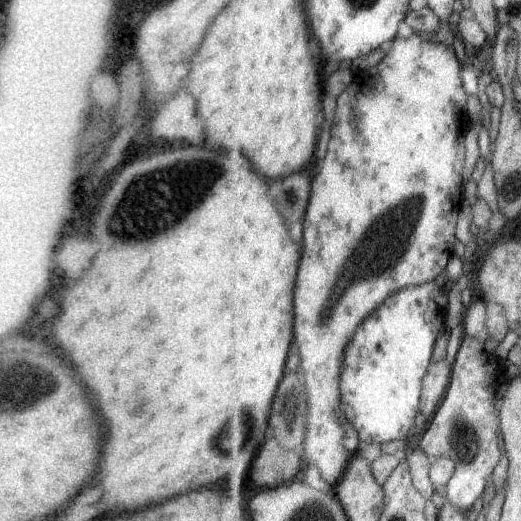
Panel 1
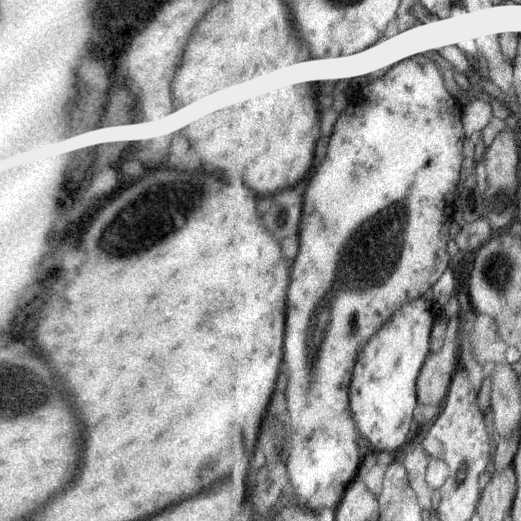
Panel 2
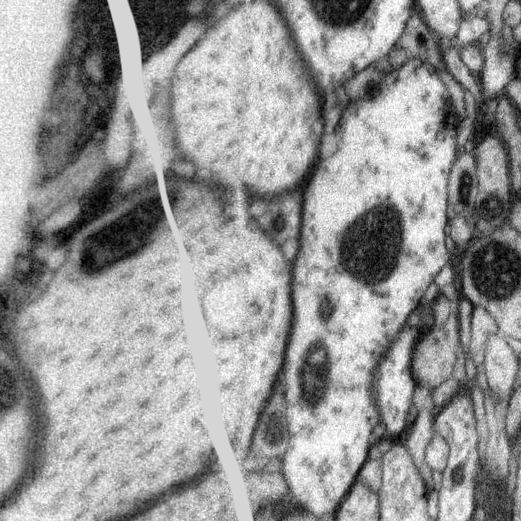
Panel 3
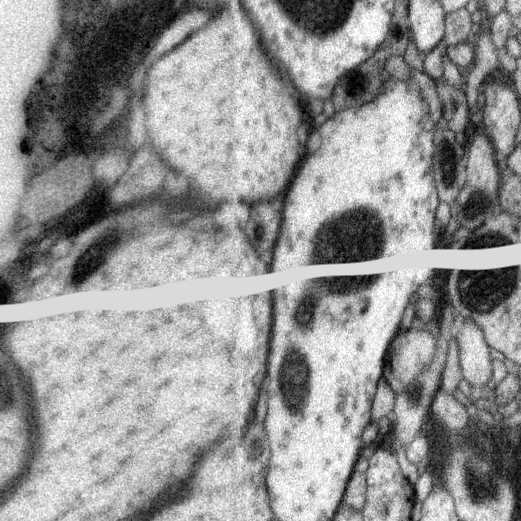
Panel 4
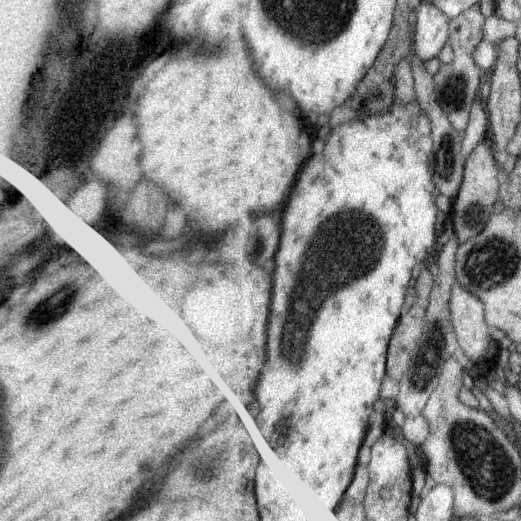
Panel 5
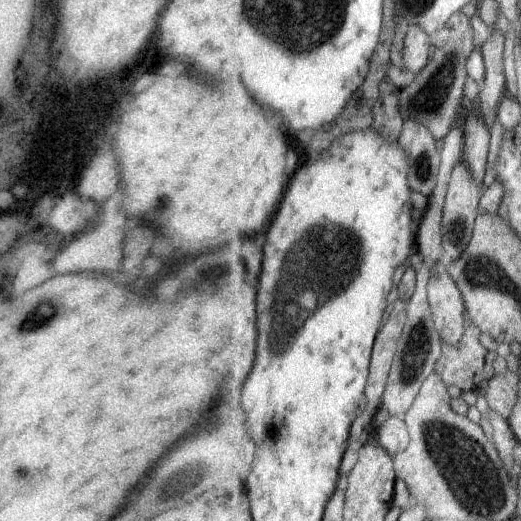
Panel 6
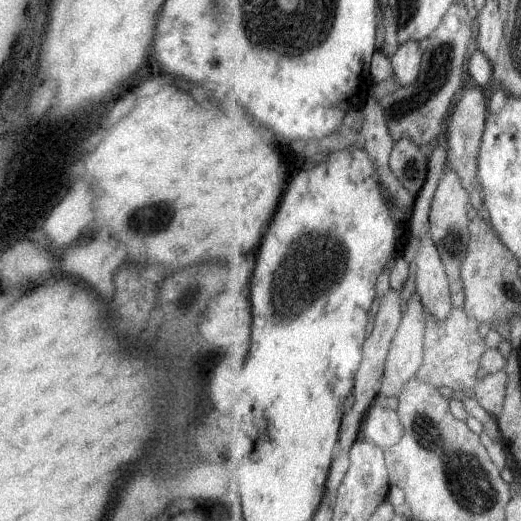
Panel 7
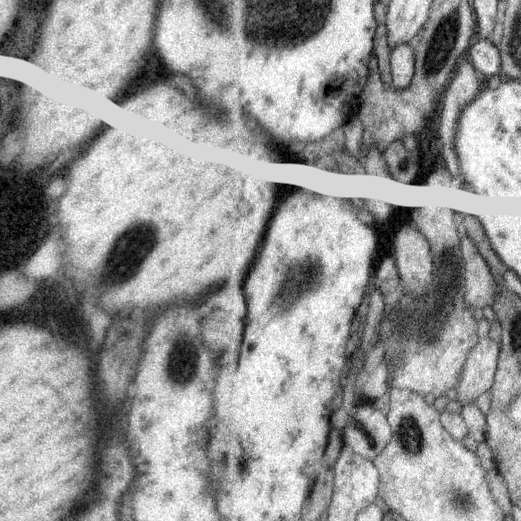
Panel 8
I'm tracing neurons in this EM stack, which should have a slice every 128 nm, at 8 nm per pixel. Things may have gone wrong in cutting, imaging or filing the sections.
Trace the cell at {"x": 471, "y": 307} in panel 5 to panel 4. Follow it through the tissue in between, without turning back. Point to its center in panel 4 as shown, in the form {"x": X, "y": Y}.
{"x": 475, "y": 351}

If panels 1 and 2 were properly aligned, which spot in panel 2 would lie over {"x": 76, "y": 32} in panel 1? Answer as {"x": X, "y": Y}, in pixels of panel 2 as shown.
{"x": 74, "y": 24}

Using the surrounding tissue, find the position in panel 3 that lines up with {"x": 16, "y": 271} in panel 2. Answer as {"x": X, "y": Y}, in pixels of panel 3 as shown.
{"x": 9, "y": 268}

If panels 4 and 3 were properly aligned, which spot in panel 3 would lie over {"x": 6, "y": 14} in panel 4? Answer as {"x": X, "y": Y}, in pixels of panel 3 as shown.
{"x": 4, "y": 22}

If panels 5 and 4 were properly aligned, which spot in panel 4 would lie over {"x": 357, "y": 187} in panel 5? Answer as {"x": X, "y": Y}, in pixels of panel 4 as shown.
{"x": 346, "y": 191}

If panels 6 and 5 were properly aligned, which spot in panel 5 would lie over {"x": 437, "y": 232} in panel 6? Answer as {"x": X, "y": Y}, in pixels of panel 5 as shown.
{"x": 446, "y": 224}

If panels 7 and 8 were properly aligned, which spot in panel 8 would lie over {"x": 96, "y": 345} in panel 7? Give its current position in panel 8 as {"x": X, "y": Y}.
{"x": 93, "y": 357}

